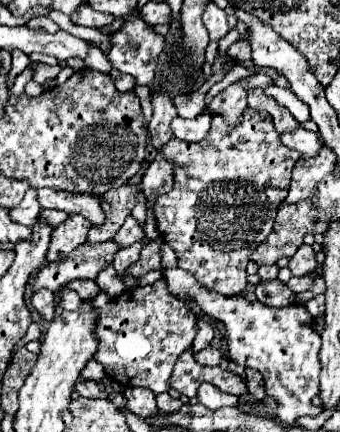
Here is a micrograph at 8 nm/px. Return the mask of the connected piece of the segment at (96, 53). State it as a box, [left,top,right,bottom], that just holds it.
[84,43,112,73]

